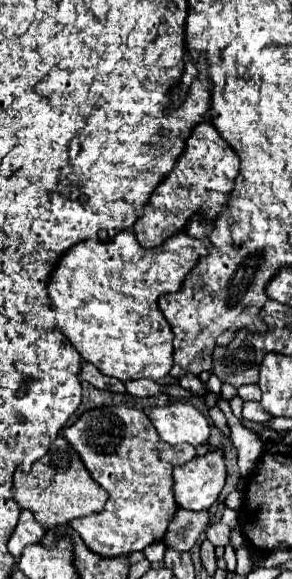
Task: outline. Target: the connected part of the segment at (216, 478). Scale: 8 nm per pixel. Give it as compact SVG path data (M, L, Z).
M220 450L198 456L174 468L174 494L184 510L208 510L226 482L226 466Z

